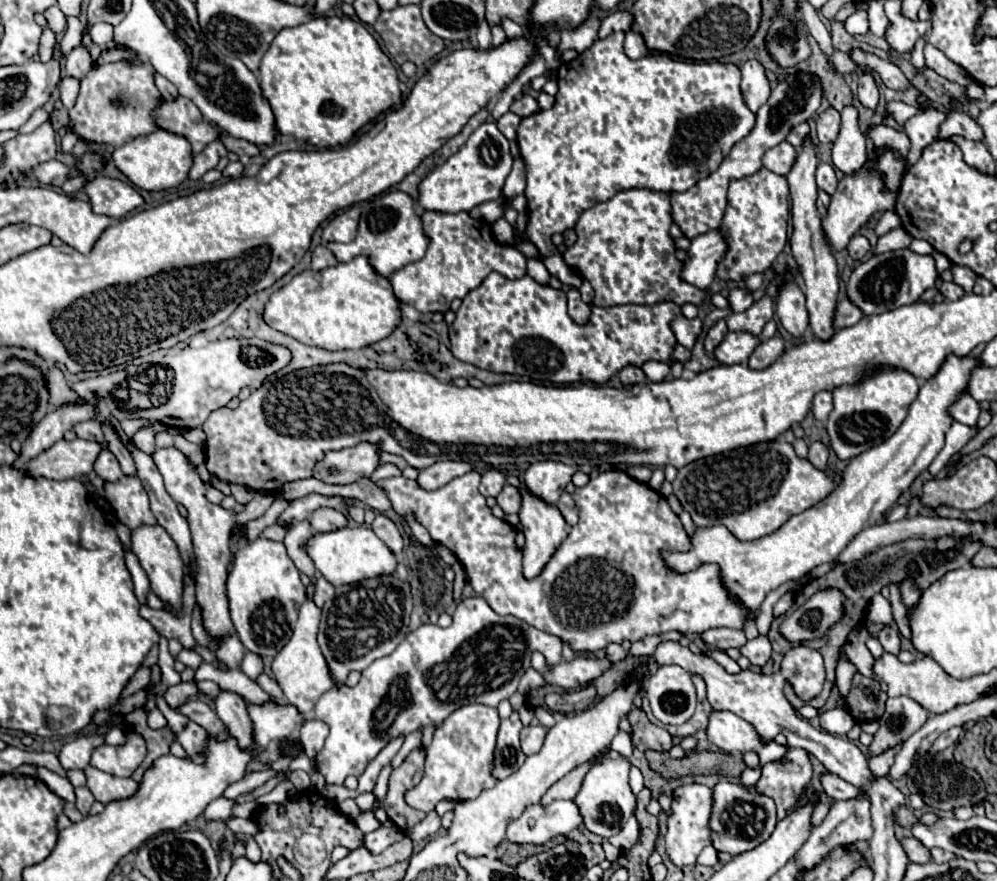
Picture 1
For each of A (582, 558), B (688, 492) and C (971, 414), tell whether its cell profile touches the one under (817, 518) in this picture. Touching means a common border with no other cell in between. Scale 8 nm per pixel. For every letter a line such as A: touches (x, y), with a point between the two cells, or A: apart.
A: touches (699, 567)
B: touches (769, 533)
C: touches (950, 406)

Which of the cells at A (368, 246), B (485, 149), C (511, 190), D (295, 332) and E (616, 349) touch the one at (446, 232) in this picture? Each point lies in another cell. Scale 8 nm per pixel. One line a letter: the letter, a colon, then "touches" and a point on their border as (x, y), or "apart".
A: touches (424, 252)
B: touches (444, 212)
C: apart
D: touches (394, 292)
E: touches (488, 275)

